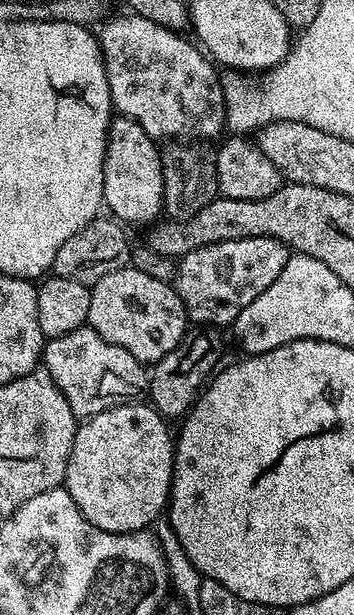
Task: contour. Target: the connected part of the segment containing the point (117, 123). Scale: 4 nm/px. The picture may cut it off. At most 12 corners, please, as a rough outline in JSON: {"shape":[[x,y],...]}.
{"shape":[[112,118],[103,203],[116,220],[164,210],[163,161],[135,119]]}

